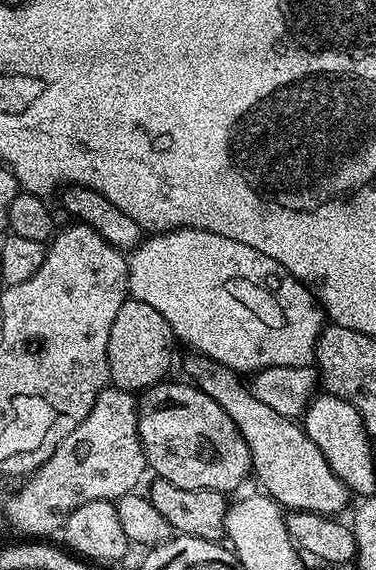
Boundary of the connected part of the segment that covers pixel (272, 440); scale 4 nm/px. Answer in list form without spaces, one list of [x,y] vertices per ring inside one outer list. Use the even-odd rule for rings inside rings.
[[[190,357],[194,358],[186,362],[185,377],[228,412],[228,420],[232,420],[248,444],[252,474],[255,479],[258,477],[261,489],[290,512],[303,510],[327,516],[341,515],[346,501],[352,498],[351,491],[338,479],[336,472],[332,472],[328,460],[324,460],[320,448],[312,444],[305,429],[295,419],[280,416],[280,412],[272,412],[268,404],[256,400],[249,385],[235,371],[211,358]]]

